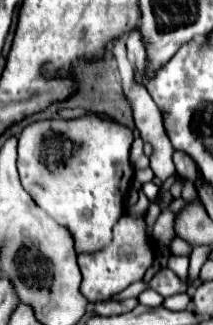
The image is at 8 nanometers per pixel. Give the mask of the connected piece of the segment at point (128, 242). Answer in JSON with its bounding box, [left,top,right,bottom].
[79,215,155,303]

